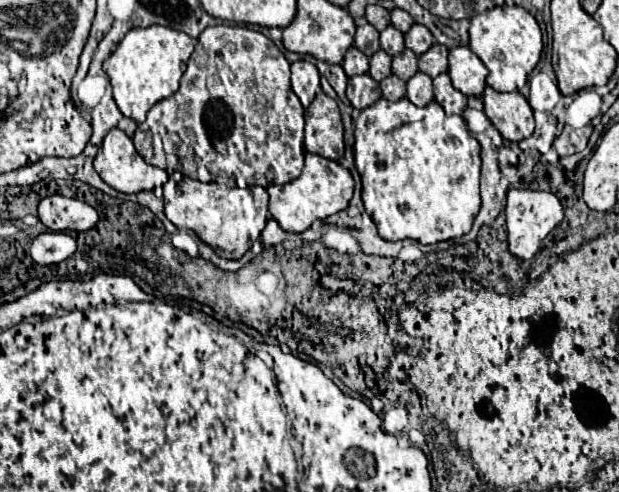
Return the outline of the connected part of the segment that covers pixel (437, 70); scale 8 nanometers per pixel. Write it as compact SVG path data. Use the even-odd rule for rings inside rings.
M440 43L432 45L430 51L418 57L418 69L430 77L446 73L448 71L448 49Z

